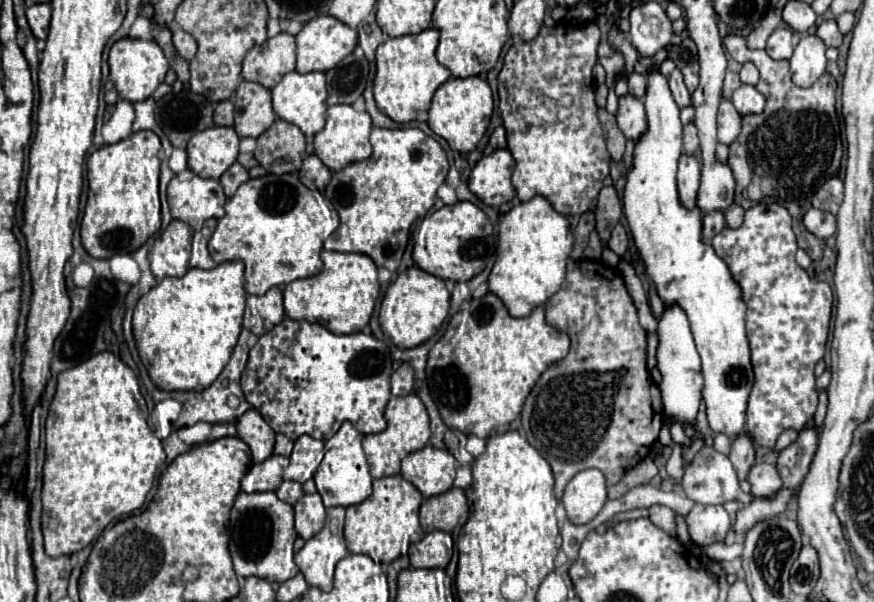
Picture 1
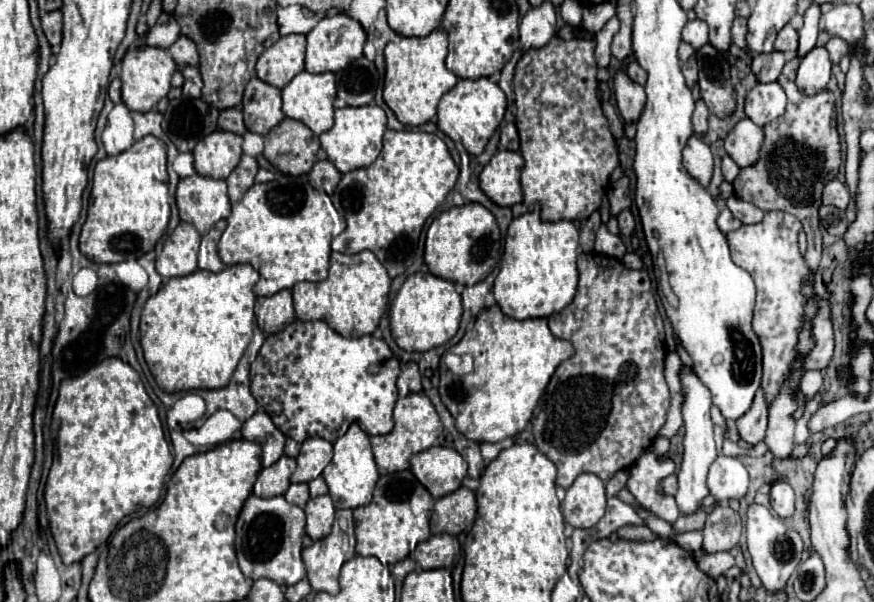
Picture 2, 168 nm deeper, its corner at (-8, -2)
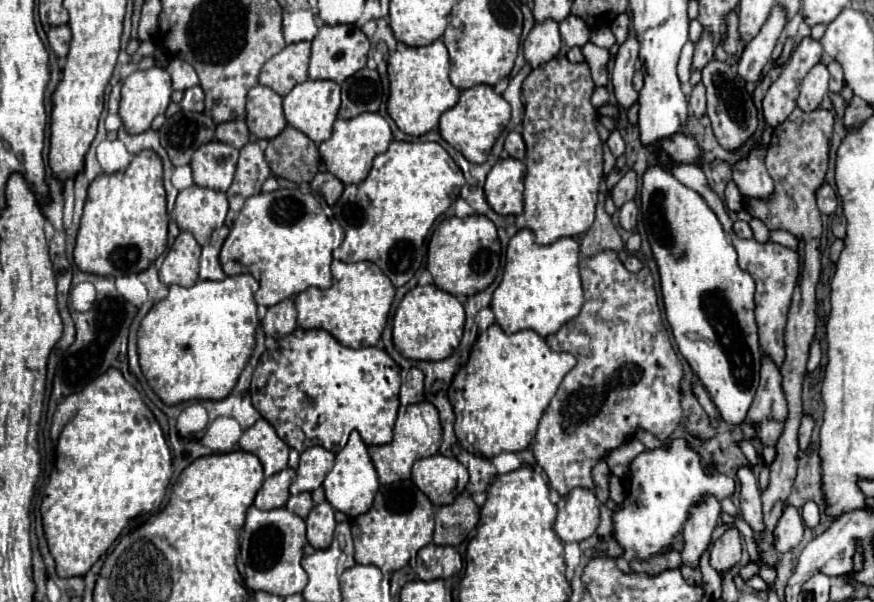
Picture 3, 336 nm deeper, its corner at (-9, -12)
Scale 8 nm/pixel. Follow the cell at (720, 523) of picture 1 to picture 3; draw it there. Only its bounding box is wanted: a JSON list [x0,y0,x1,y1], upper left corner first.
[710,528,740,574]

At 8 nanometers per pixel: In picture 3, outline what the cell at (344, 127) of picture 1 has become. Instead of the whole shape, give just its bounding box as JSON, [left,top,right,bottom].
[318,112,392,184]

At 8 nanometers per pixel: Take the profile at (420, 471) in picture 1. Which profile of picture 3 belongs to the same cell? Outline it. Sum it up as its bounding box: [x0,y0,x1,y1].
[412,454,468,504]

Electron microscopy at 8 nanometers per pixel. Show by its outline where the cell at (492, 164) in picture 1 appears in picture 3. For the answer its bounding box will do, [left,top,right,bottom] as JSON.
[486,158,526,214]

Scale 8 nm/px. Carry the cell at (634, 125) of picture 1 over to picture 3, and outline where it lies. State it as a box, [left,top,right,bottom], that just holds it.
[612,30,640,110]

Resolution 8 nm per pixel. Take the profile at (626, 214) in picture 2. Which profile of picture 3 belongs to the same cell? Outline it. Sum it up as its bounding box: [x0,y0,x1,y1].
[620,200,638,230]

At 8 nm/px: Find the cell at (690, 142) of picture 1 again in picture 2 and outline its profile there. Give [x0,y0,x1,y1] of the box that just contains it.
[693,100,709,136]

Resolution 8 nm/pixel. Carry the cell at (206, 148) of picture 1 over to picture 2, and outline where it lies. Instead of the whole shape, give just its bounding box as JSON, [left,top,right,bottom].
[193,130,243,180]

